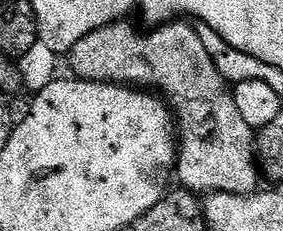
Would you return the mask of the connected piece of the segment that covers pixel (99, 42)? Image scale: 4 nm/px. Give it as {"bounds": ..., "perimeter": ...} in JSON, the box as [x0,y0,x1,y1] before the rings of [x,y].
{"bounds":[68,19,260,195],"perimeter":[[[126,19],[113,21],[111,25],[100,25],[96,31],[84,35],[84,39],[80,39],[80,43],[76,43],[76,47],[72,47],[68,54],[70,69],[74,72],[71,74],[79,81],[128,85],[164,94],[180,130],[176,177],[177,180],[182,180],[179,181],[181,188],[199,195],[246,195],[259,192],[260,166],[256,160],[256,131],[248,123],[240,107],[236,107],[231,86],[220,75],[212,55],[208,55],[208,47],[204,47],[204,39],[198,34],[198,29],[189,20],[179,19],[146,31],[150,33],[141,33],[130,23]]]}

